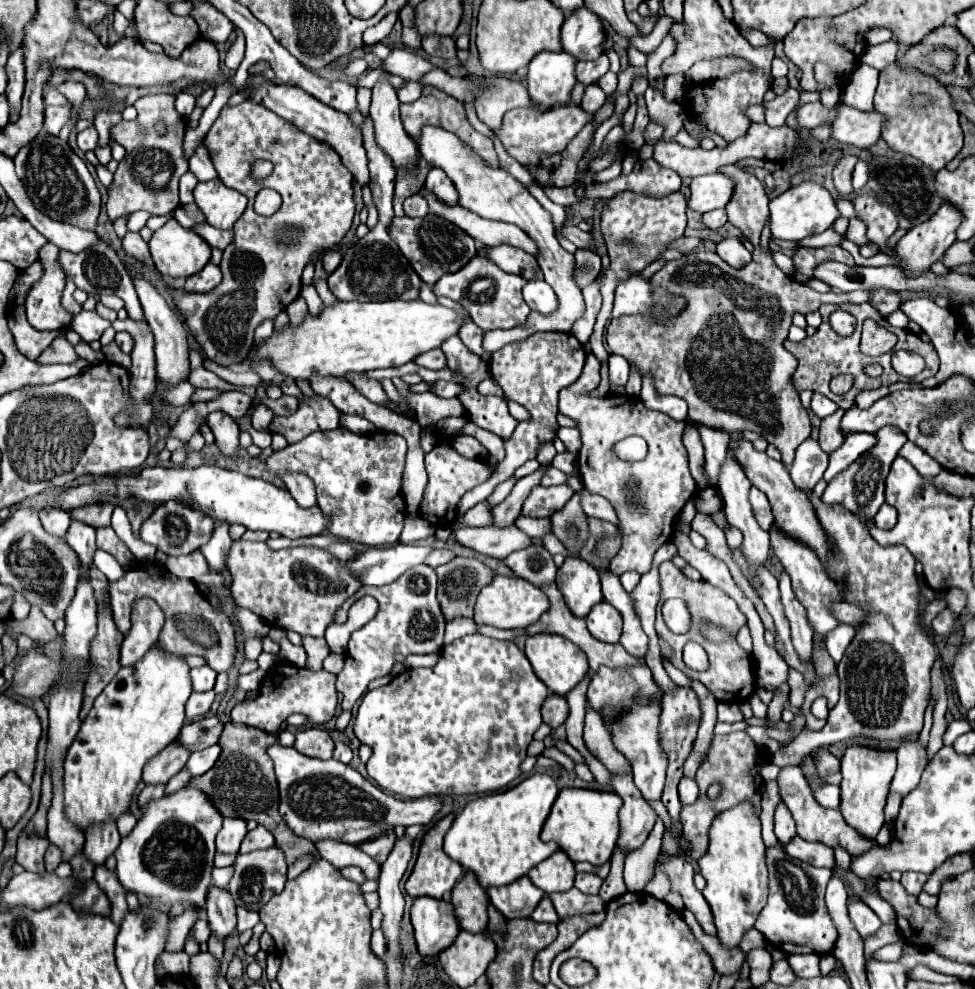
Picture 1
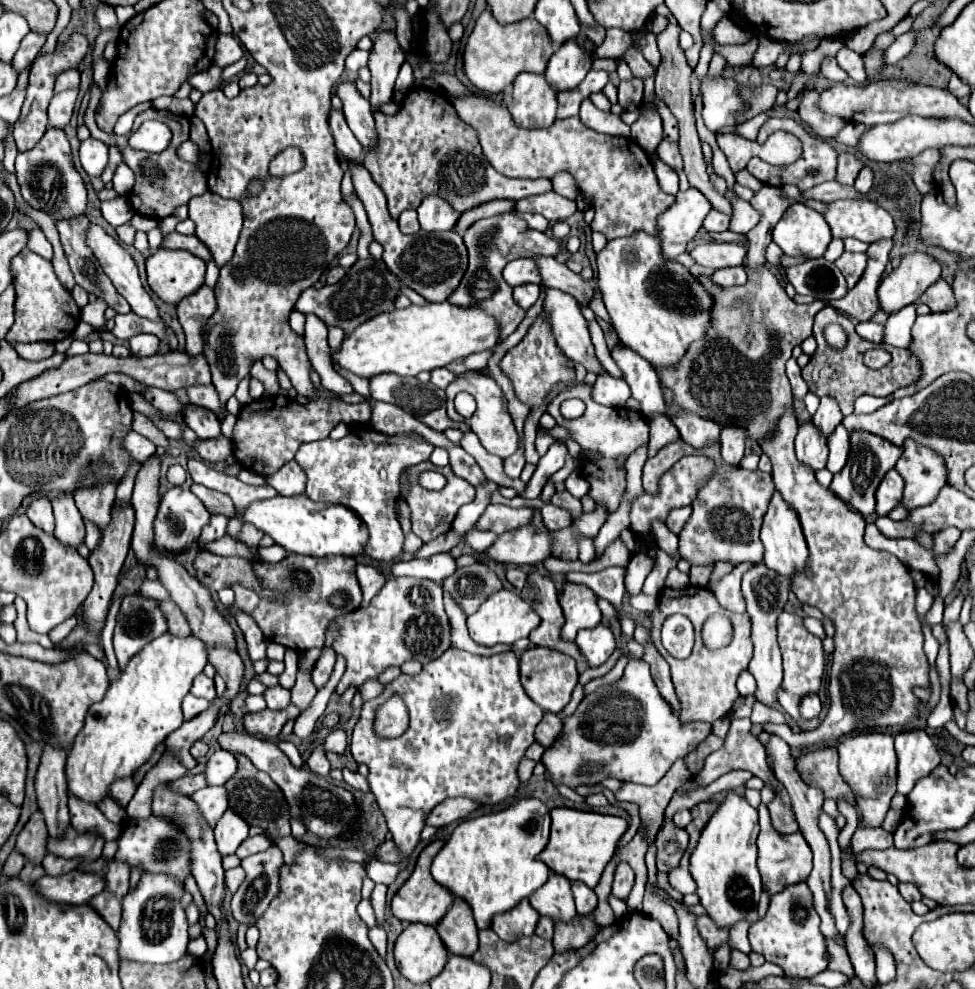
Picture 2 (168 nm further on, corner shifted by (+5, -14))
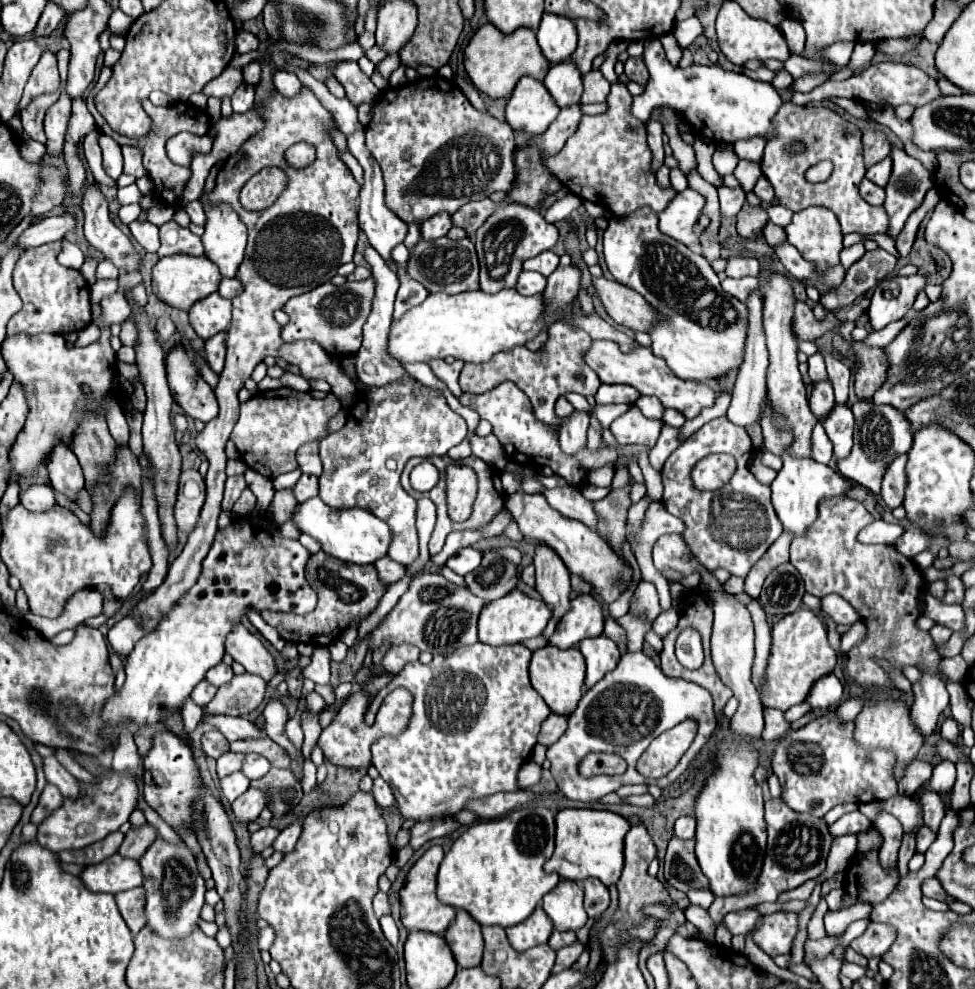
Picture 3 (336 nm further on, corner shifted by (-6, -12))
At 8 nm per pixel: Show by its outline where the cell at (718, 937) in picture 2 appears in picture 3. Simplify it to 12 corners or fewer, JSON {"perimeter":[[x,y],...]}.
{"perimeter":[[755,908],[729,912],[723,922],[731,934],[753,930],[759,912]]}

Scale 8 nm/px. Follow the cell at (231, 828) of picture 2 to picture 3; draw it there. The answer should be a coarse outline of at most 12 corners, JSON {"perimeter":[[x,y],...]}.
{"perimeter":[[249,788],[231,804],[243,824],[249,824],[267,806],[259,788]]}

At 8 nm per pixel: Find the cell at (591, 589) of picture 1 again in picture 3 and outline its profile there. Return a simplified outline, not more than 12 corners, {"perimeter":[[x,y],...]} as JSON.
{"perimeter":[[591,594],[571,600],[571,612],[549,642],[561,650],[603,634],[603,608]]}

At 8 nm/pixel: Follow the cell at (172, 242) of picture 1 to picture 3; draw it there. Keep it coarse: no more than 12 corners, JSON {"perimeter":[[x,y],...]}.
{"perimeter":[[205,256],[161,258],[153,292],[189,308],[217,292],[219,268]]}

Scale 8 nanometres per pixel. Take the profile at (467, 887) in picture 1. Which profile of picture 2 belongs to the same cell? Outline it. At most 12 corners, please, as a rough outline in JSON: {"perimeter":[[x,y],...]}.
{"perimeter":[[454,904],[436,930],[452,954],[472,956],[478,928],[468,904]]}

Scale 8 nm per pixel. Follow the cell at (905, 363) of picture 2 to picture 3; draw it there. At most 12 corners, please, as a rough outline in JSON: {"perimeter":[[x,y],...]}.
{"perimeter":[[833,334],[833,348],[855,360],[855,392],[869,400],[887,378],[881,348]]}

